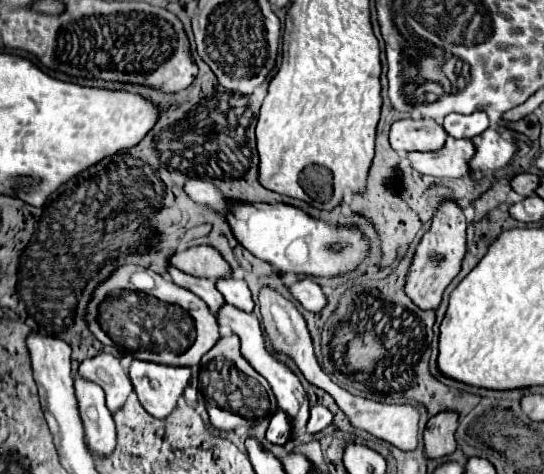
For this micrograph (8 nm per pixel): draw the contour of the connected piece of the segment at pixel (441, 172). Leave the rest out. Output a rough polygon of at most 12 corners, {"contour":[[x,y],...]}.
{"contour":[[448,138],[440,150],[408,152],[420,174],[470,174],[470,140]]}

